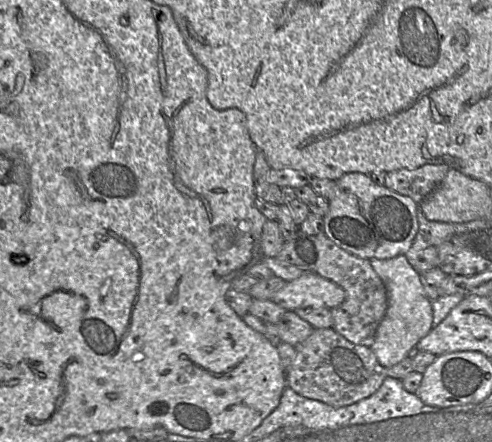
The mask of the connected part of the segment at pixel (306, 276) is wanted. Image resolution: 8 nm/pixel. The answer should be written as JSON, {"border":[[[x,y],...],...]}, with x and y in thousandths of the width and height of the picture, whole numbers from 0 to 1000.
{"border":[[[626,613],[581,638],[551,679],[581,704],[598,704],[624,695],[675,699],[689,692],[699,674],[701,661],[689,645]]]}

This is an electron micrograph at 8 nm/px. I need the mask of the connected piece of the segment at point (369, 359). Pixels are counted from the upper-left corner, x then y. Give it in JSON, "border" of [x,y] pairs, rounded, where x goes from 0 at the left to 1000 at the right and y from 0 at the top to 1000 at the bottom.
{"border":[[[677,742],[638,744],[616,774],[600,783],[600,792],[600,810],[581,837],[583,873],[616,898],[657,910],[681,923],[707,919],[754,896],[789,851],[787,833],[768,819],[750,785],[717,778]]]}

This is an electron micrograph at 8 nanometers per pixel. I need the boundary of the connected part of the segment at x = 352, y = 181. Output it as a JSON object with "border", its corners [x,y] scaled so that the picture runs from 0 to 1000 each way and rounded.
{"border":[[[713,389],[681,410],[669,475],[657,491],[661,532],[707,572],[738,586],[793,586],[823,577],[848,525],[850,462],[756,410],[750,396]]]}

